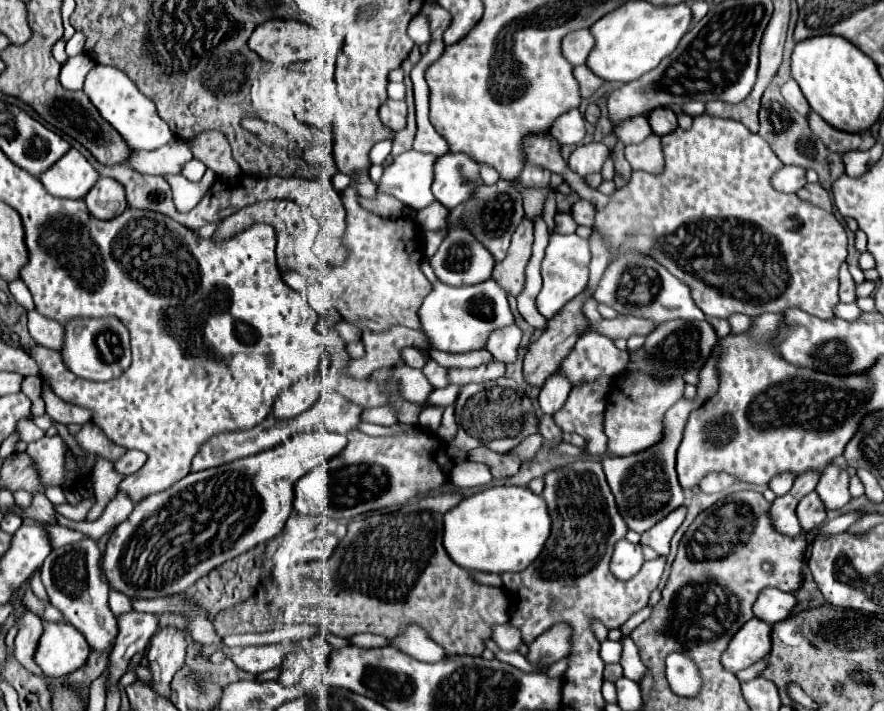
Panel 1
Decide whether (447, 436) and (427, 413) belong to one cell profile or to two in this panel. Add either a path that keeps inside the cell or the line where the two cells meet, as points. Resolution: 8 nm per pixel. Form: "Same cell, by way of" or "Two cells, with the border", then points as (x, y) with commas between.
Two cells, with the border (435, 433), (438, 430), (438, 427), (441, 425), (441, 420), (443, 417), (443, 408)

